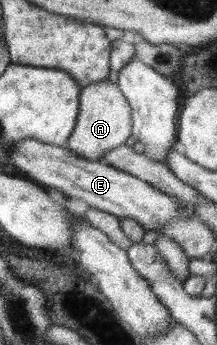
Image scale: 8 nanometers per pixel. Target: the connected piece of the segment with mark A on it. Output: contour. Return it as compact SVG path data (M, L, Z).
M108 79L82 88L79 94L77 122L67 140L69 151L89 161L100 161L104 153L125 144L132 136L130 108L119 86Z

